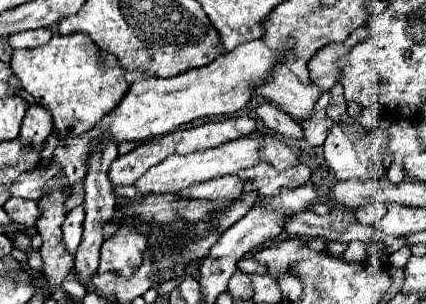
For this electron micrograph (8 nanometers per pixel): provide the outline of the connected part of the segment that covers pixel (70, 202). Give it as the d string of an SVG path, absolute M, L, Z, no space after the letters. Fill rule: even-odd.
M81 181L75 183L70 187L72 194L66 200L66 210L67 213L70 212L76 206L83 204L85 198L84 184Z

